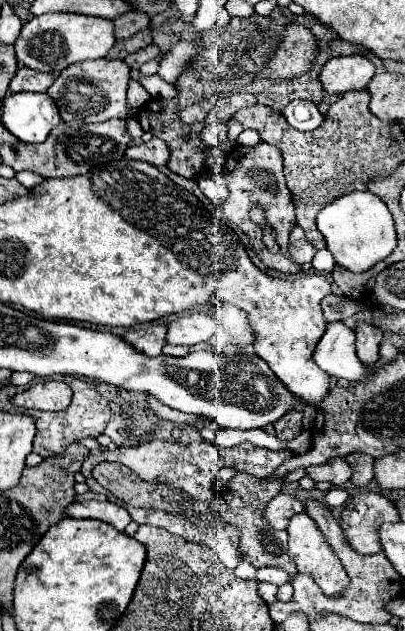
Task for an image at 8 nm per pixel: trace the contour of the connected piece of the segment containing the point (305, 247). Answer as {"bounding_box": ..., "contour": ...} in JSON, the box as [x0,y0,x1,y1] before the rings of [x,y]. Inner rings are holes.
{"bounding_box":[288,224,316,266],"contour":[[[296,224],[296,226],[292,228],[292,232],[290,232],[288,254],[290,254],[292,262],[296,262],[296,264],[300,264],[300,266],[312,262],[312,258],[314,258],[314,254],[316,254],[314,246],[304,238],[304,232],[300,230],[298,224]]]}

